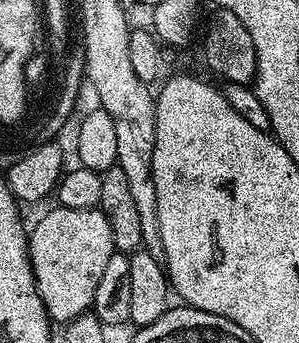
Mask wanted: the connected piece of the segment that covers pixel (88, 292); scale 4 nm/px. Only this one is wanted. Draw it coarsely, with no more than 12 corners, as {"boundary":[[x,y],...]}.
{"boundary":[[100,207],[53,209],[28,233],[50,321],[90,311],[115,251]]}

